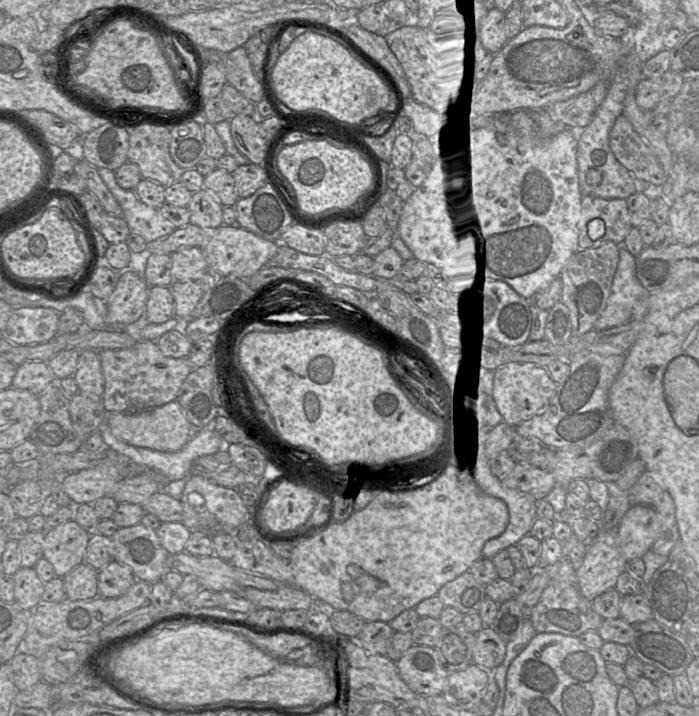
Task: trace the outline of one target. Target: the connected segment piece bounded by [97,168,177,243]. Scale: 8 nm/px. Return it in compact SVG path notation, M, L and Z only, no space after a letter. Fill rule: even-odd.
M97 168L100 177L115 197L123 211L130 233L142 236L147 243L160 237L166 237L175 229L175 225L163 217L159 208L144 204L134 190L121 188L115 177L115 171Z

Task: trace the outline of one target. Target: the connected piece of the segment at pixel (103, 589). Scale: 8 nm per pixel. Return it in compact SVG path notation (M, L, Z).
M110 561L98 571L97 597L117 598L125 594L135 581L127 565Z

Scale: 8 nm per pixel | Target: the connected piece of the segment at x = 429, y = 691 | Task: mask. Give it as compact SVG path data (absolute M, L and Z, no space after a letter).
M413 645L396 665L400 676L413 692L422 696L443 693L449 673L434 647Z

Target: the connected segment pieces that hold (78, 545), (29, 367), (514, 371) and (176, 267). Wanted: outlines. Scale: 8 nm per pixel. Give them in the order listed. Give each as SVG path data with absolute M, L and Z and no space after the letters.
M69 520L44 535L42 558L52 564L56 577L63 578L83 563L91 535L78 523Z
M30 361L17 366L11 387L39 395L53 381L54 374L46 361Z
M506 363L494 372L493 395L503 421L516 427L548 405L556 392L556 386L557 383L544 366L535 363Z
M202 247L180 248L171 254L173 281L199 281L209 271Z

